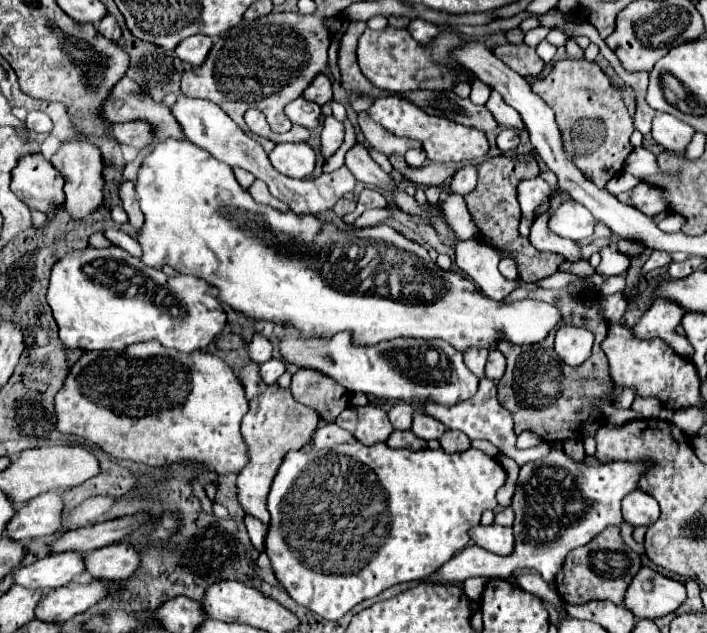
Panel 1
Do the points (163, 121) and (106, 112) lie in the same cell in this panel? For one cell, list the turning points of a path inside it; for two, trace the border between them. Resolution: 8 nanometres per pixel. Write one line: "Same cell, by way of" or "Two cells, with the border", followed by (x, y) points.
Same cell, by way of (161, 119)

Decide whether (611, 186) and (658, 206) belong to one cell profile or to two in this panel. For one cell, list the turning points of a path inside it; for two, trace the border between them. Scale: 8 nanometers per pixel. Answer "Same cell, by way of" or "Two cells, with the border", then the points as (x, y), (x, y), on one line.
Two cells, with the border (616, 196), (623, 192), (629, 192), (641, 181)

